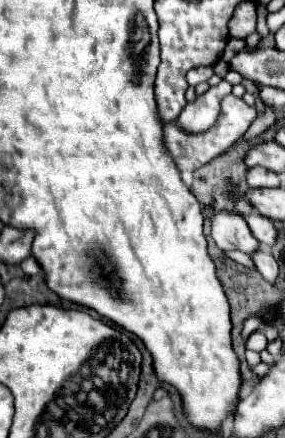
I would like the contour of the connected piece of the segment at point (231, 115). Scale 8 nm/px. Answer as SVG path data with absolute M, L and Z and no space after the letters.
M227 95L221 101L219 119L217 119L217 123L211 129L193 135L193 133L185 133L177 125L177 121L169 121L165 125L165 145L167 145L169 153L173 155L173 159L177 161L179 171L195 171L195 169L203 167L205 163L209 163L211 159L215 159L217 155L221 155L225 149L229 149L237 139L241 139L255 117L257 117L257 111L253 107L249 107L243 99L239 99L235 95Z

